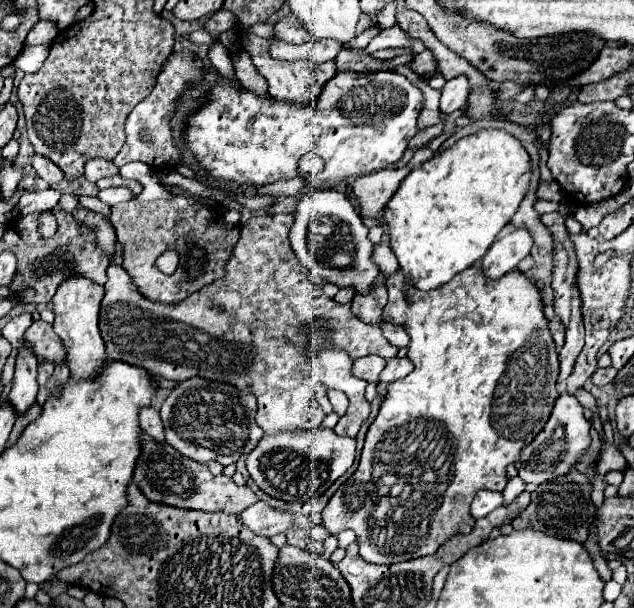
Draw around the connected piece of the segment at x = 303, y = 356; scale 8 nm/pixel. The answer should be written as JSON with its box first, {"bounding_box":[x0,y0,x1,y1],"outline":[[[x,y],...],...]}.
{"bounding_box":[72,208,398,434],"outline":[[[76,208],[72,216],[94,232],[98,248],[110,260],[106,270],[108,280],[104,284],[104,300],[100,304],[100,334],[106,344],[108,358],[142,366],[168,380],[188,380],[202,376],[206,380],[234,384],[236,388],[256,396],[256,422],[266,434],[274,434],[286,428],[320,428],[326,416],[314,398],[314,388],[320,384],[320,380],[312,368],[314,356],[308,352],[310,344],[318,348],[346,350],[352,360],[368,354],[378,354],[388,360],[398,354],[398,348],[382,336],[378,324],[366,324],[358,320],[350,312],[350,304],[338,304],[336,300],[326,298],[322,290],[310,282],[310,272],[306,272],[306,268],[298,264],[294,252],[290,252],[288,234],[290,224],[294,222],[292,214],[262,214],[242,224],[238,246],[234,246],[234,252],[226,262],[226,276],[200,288],[186,300],[180,300],[180,304],[158,304],[146,300],[146,296],[134,288],[134,282],[126,276],[122,264],[112,264],[116,254],[116,232],[114,224],[106,216],[86,208]]]}

